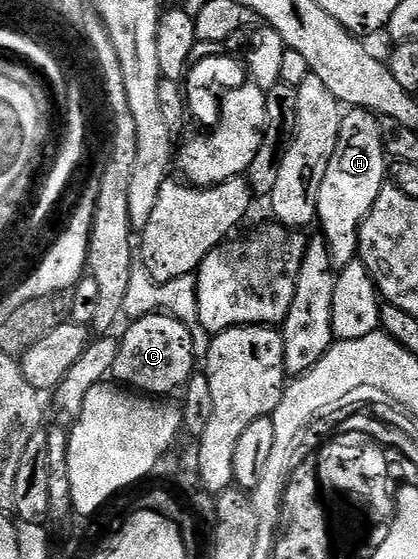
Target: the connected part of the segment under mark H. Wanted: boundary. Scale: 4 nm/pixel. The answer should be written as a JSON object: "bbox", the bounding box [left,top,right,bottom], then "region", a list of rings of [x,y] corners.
{"bbox":[317,107,389,270],"region":[[[357,107],[344,111],[335,157],[331,160],[331,168],[325,170],[325,182],[321,182],[321,194],[317,198],[317,224],[318,227],[323,227],[321,235],[327,242],[332,268],[338,270],[349,266],[349,262],[353,262],[358,257],[359,227],[363,225],[369,210],[373,210],[373,202],[377,202],[377,194],[381,194],[388,176],[389,157],[383,149],[383,126],[376,113]]]}

